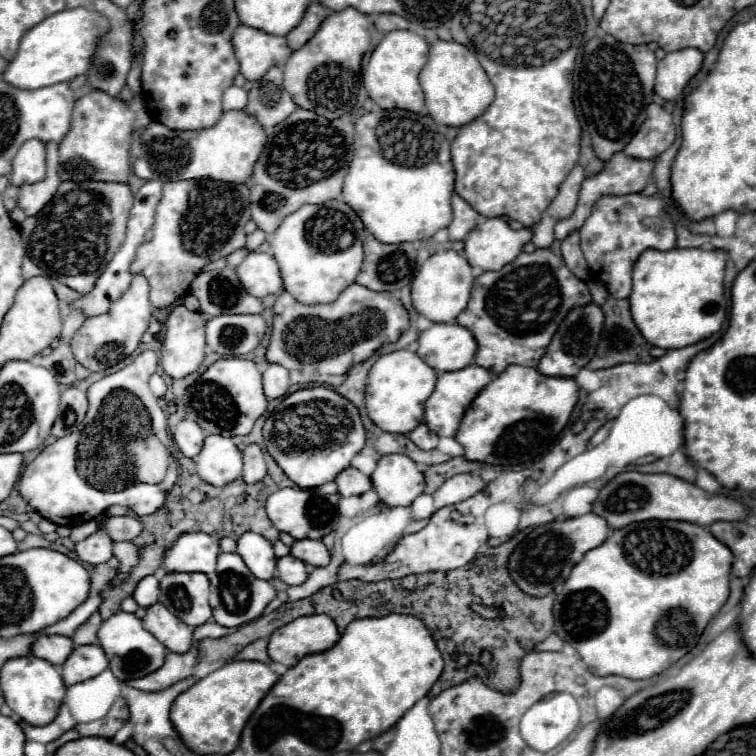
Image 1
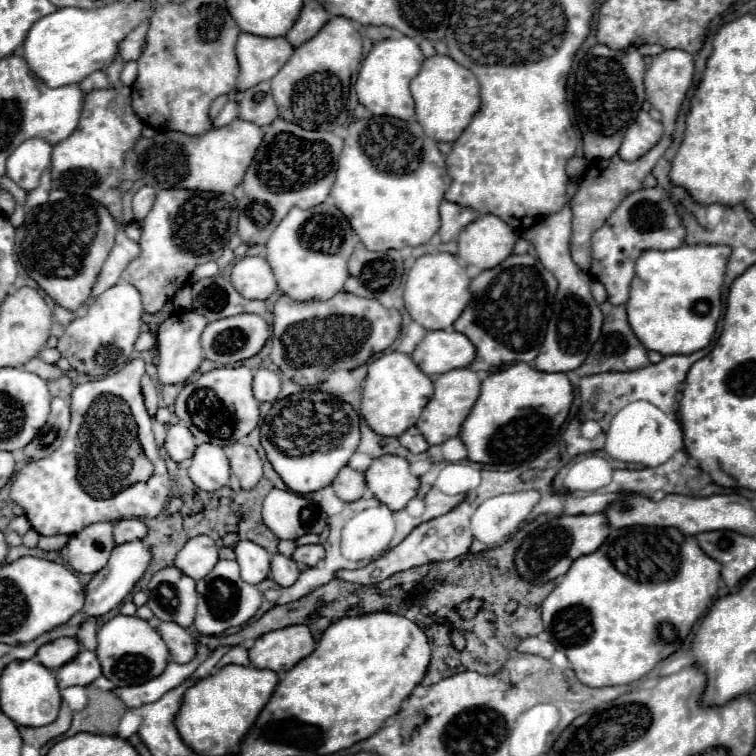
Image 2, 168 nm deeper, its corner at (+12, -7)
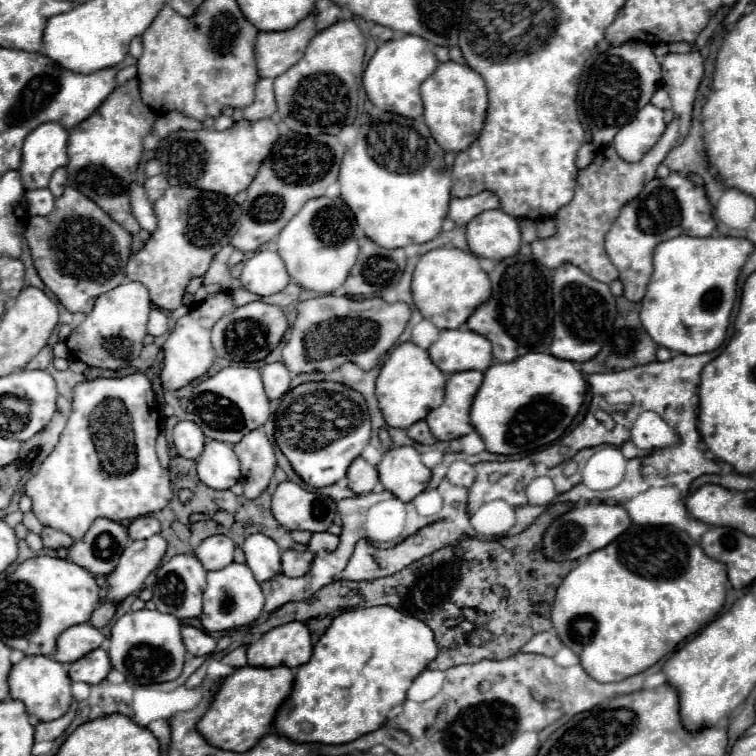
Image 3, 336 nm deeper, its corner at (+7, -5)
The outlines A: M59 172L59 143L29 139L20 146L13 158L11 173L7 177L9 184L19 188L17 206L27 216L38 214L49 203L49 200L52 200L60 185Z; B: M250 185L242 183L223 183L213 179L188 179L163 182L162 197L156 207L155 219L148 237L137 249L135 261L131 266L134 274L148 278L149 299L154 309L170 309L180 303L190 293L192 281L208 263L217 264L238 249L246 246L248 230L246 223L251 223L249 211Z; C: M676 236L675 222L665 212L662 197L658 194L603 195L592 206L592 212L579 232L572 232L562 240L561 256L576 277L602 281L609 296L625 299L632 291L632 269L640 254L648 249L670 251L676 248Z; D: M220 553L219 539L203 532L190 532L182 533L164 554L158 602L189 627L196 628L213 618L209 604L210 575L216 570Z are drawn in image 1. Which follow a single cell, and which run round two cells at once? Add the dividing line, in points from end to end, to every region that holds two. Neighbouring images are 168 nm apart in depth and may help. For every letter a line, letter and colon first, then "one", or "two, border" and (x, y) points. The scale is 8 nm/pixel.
A: two, border (45, 142), (44, 176), (36, 182), (23, 184), (19, 188)
B: one
C: two, border (579, 232), (580, 250), (590, 278)
D: two, border (160, 574), (165, 572), (198, 571), (209, 576)

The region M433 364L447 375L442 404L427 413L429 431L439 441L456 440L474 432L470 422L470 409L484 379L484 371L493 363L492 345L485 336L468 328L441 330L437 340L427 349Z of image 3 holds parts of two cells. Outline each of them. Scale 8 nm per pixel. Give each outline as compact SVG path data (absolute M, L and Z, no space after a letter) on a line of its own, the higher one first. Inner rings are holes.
M468 328L441 330L427 353L447 376L464 370L485 371L493 363L490 341Z
M464 370L446 377L442 404L427 413L429 431L439 441L456 440L474 432L470 409L484 379L484 371Z

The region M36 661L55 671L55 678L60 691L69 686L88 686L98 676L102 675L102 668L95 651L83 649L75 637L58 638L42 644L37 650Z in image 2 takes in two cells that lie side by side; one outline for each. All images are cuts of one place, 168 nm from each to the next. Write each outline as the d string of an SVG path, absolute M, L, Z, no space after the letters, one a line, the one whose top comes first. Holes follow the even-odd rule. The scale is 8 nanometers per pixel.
M63 637L42 644L37 650L36 661L46 668L57 671L64 664L73 660L82 647L75 637Z
M83 648L73 660L55 671L60 691L69 686L88 686L100 675L102 668L95 651Z

